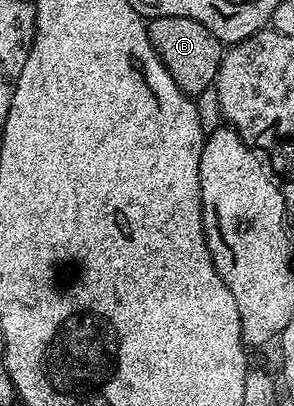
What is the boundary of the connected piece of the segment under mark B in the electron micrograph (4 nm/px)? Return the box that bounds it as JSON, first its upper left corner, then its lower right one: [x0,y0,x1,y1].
[148,16,222,96]

